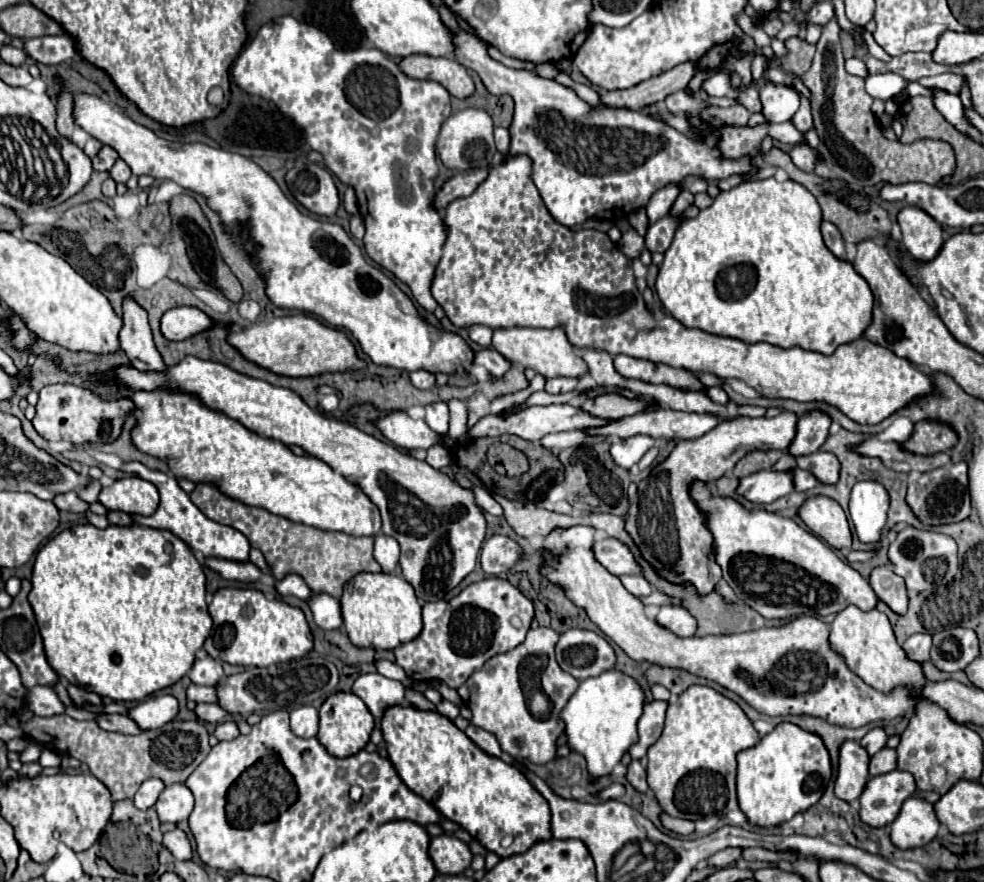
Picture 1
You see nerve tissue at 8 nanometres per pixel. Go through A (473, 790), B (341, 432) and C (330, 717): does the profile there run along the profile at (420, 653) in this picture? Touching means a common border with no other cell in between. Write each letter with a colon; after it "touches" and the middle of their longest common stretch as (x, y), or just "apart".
A: apart
B: touches (433, 601)
C: apart

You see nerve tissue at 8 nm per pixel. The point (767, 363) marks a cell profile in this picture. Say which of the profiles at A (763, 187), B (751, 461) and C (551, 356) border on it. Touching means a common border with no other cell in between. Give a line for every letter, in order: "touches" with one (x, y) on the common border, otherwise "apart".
A: touches (760, 341)
B: apart
C: touches (541, 328)

